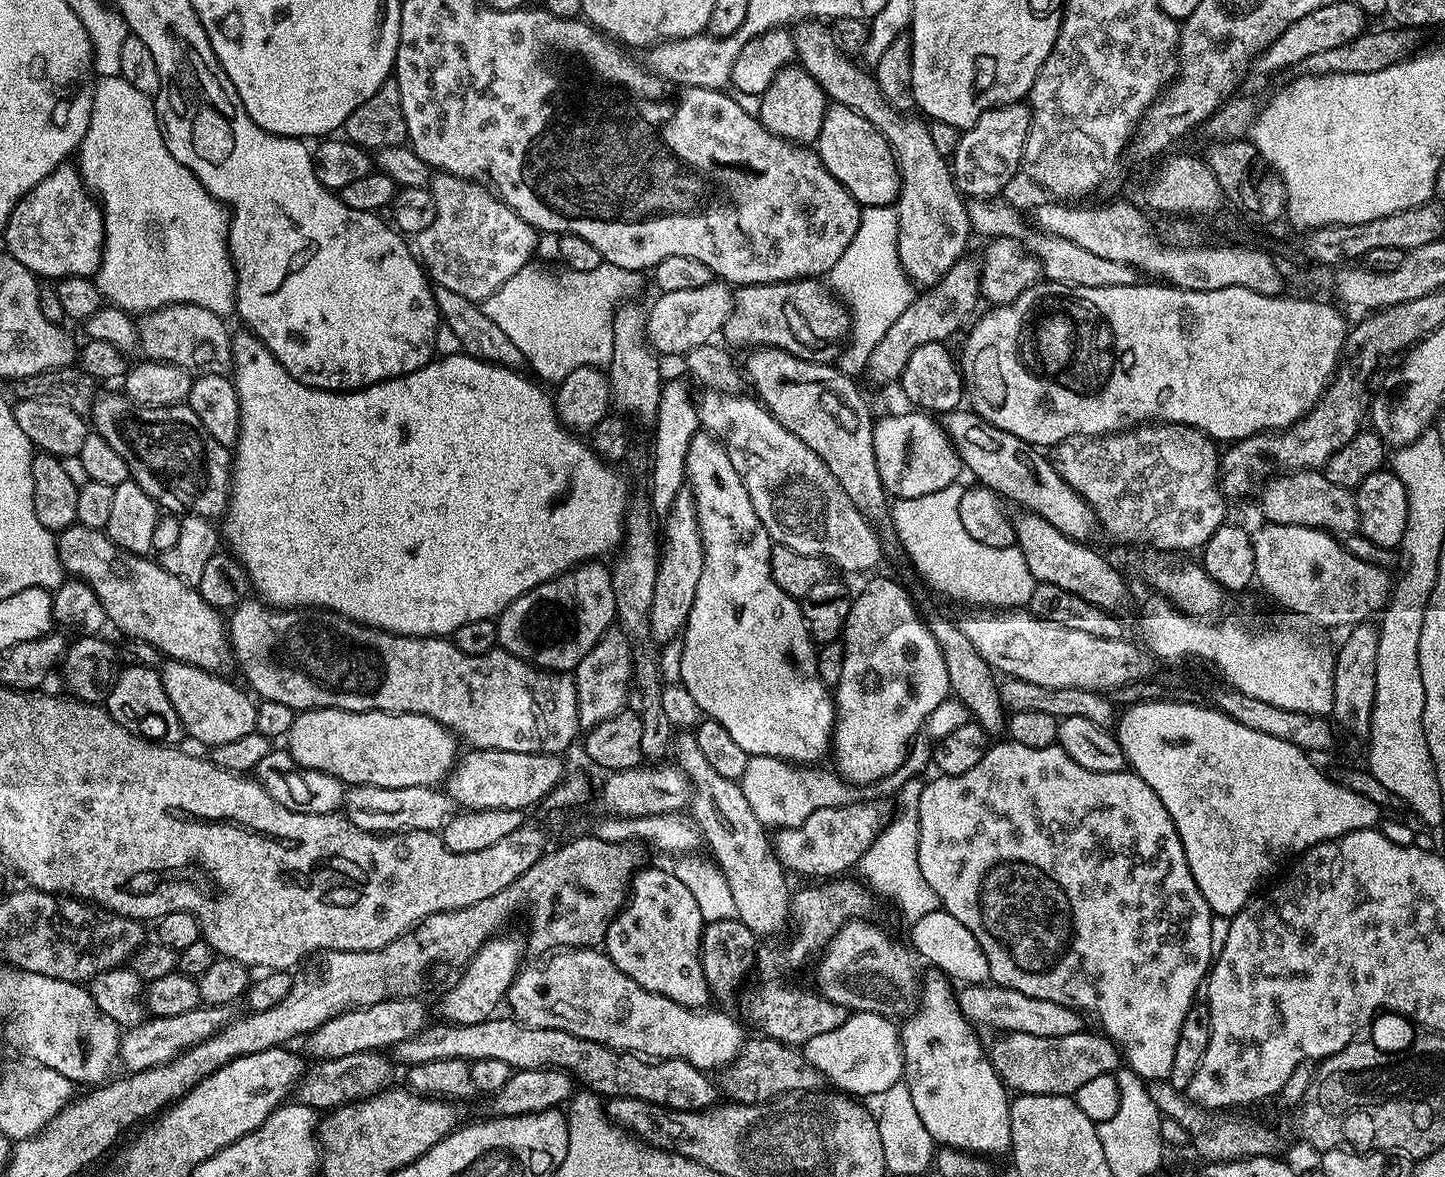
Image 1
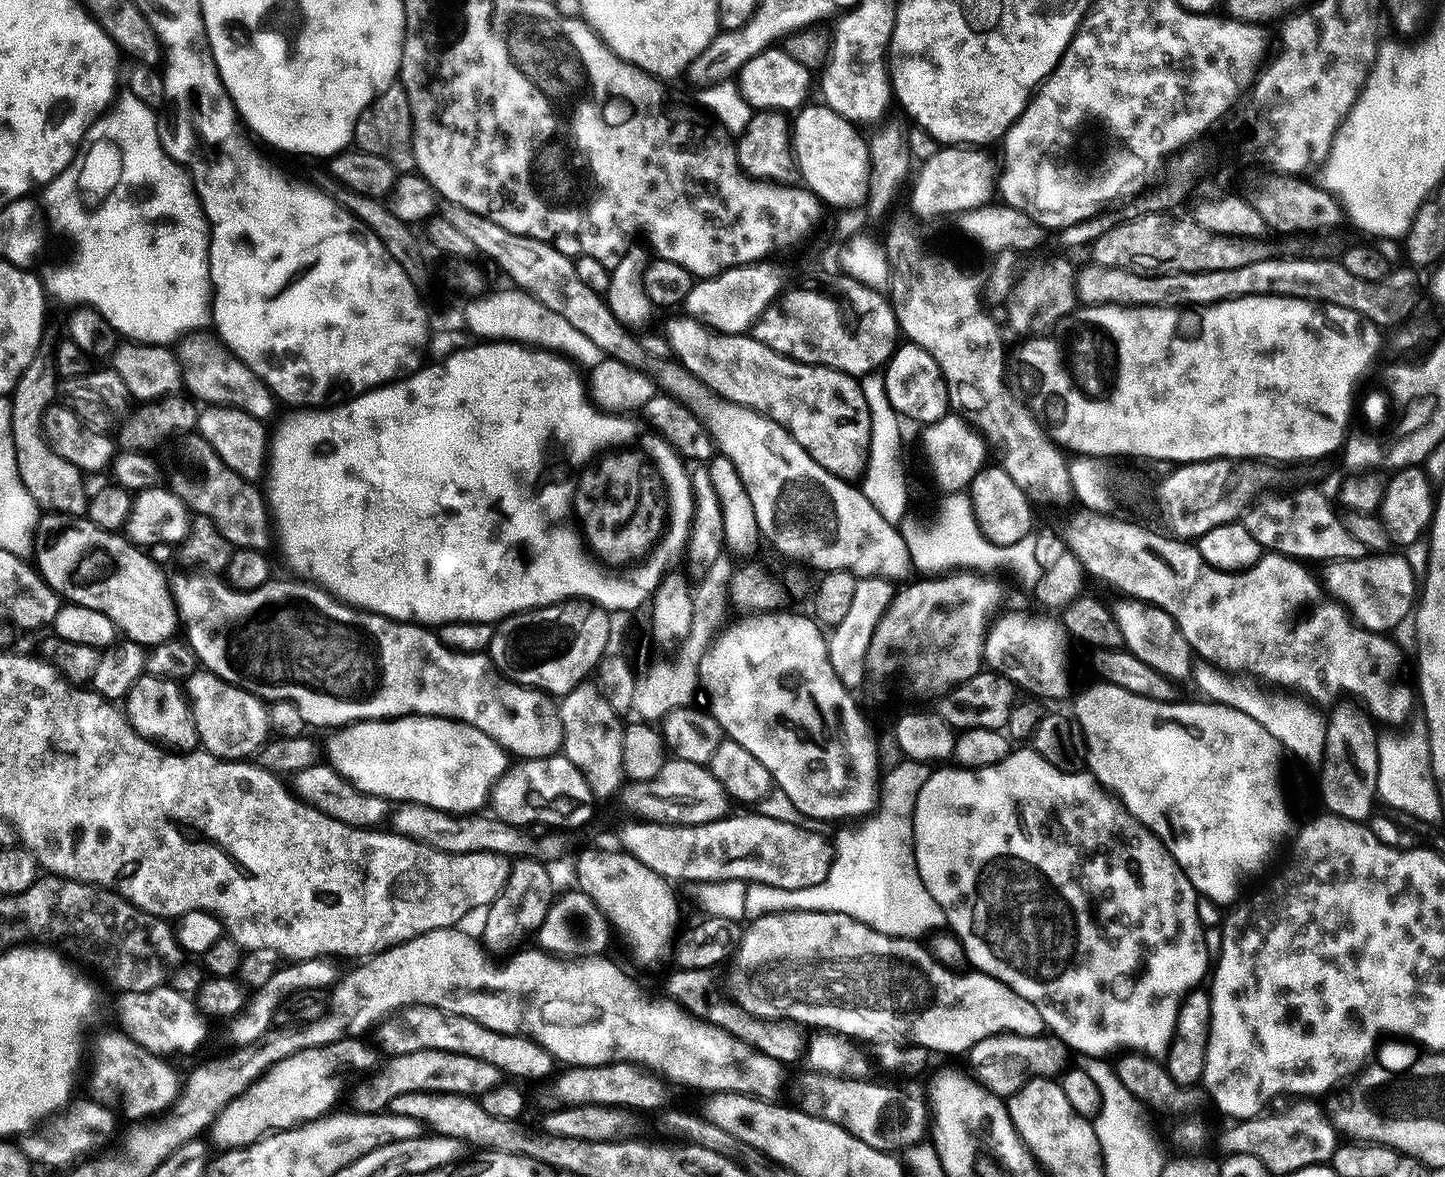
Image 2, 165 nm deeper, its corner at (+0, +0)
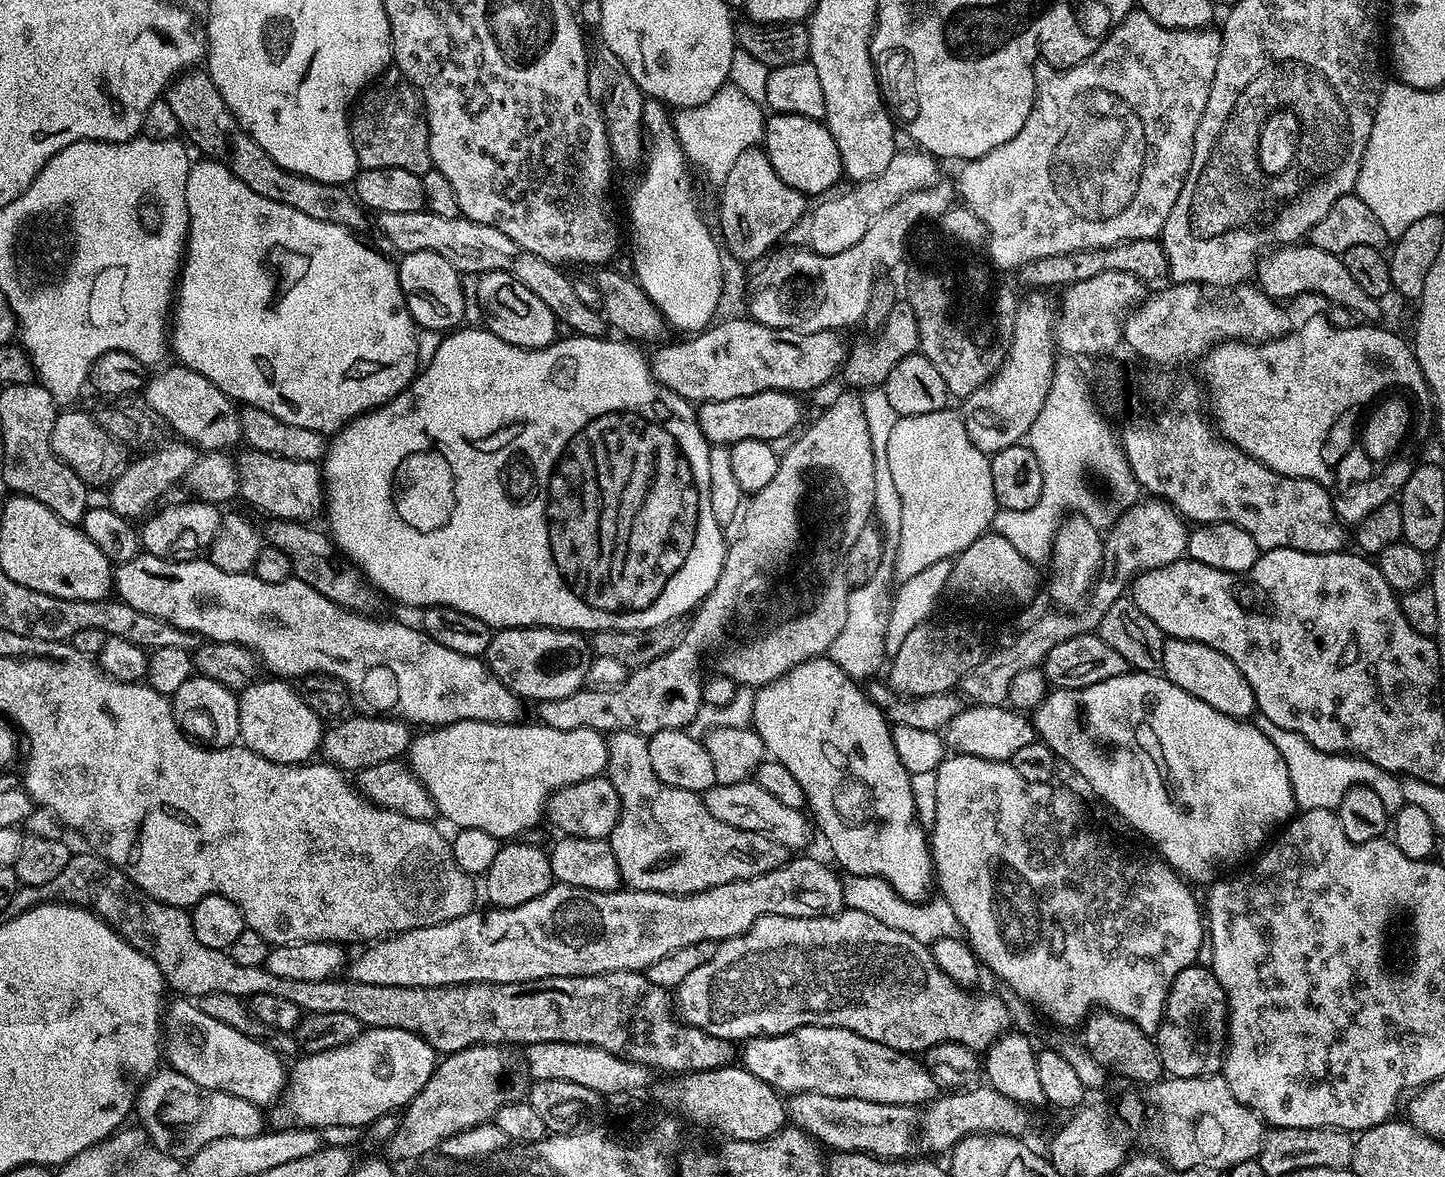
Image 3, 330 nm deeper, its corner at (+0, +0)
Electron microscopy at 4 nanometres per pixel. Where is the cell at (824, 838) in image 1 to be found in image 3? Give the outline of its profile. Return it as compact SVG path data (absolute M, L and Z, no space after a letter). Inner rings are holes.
M622 730L621 732L611 733L606 741L608 744L608 767L606 769L606 775L608 781L614 786L614 790L618 792L618 798L620 799L620 817L612 831L610 843L614 850L614 858L618 862L620 879L629 889L637 892L661 892L662 894L670 894L671 896L688 896L692 892L705 892L707 888L713 888L719 884L729 884L735 880L749 880L750 878L761 876L770 870L779 868L782 864L788 863L790 859L789 849L781 848L780 843L776 840L772 840L762 832L747 832L741 828L726 826L722 822L718 822L714 818L714 814L710 814L710 810L706 810L703 799L697 793L690 790L682 790L681 788L671 788L663 784L658 778L658 774L654 774L654 770L650 766L648 737L641 736L639 732Z

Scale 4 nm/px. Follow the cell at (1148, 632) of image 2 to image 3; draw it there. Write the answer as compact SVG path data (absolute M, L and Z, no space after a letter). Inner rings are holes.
M1165 639L1158 648L1158 668L1164 679L1174 686L1235 720L1244 720L1251 717L1248 716L1251 712L1257 711L1252 688L1245 683L1239 670L1226 658L1226 654L1218 654L1218 650L1202 642Z

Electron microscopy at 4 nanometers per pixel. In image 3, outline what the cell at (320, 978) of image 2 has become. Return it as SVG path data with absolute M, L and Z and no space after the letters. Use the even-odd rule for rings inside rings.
M808 856L802 857L801 860L796 860L796 858L789 859L787 864L782 864L779 868L749 880L735 880L729 884L719 884L713 888L707 888L705 892L692 892L688 896L671 896L661 892L637 892L635 890L595 892L594 890L586 890L578 886L556 882L538 898L534 898L530 902L522 902L522 906L514 906L513 908L489 907L487 909L488 912L473 910L467 912L465 916L459 916L450 922L442 922L438 926L415 928L409 932L401 932L389 935L387 938L381 938L370 947L367 947L370 949L362 953L353 964L351 961L347 965L346 976L349 980L366 982L374 986L450 988L458 984L526 984L537 980L546 980L550 976L593 976L594 974L617 972L618 970L644 972L651 964L658 962L658 958L666 958L666 954L670 954L674 950L682 950L682 946L694 946L703 940L723 942L735 936L741 936L743 932L749 932L754 926L754 922L758 922L758 918L763 916L834 916L838 912L843 912L845 907L844 880L841 877L836 877L826 865L819 864L818 861L811 860Z

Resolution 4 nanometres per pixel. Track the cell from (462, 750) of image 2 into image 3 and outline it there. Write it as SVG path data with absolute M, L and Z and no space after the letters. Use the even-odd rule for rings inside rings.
M459 720L453 724L424 730L413 735L406 753L407 767L434 798L436 811L457 829L486 830L497 838L516 838L519 832L535 826L546 812L548 797L560 788L599 776L608 767L608 744L592 728L554 730L539 722L491 724L481 720Z

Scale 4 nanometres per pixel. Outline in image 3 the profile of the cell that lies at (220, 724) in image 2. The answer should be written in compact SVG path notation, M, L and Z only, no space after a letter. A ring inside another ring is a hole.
M268 678L261 684L252 682L239 693L239 743L276 764L302 764L320 752L320 742L326 731L321 716L291 688L284 678Z

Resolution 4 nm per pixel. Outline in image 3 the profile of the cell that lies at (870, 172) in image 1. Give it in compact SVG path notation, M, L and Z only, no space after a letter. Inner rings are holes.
M785 112L769 115L764 126L762 147L782 182L809 197L819 197L841 183L842 158L827 123Z

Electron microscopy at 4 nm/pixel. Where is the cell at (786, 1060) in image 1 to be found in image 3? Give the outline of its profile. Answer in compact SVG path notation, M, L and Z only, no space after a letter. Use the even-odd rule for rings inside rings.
M990 1086L974 1087L949 1091L949 1096L937 1095L936 1099L923 1109L920 1124L922 1144L924 1140L925 1146L932 1151L947 1153L955 1148L962 1138L974 1136L978 1132L999 1132L1002 1136L1017 1138L1025 1135L1023 1132L1032 1124L1031 1118L1028 1117L1029 1109L1025 1105L1014 1102L1006 1094Z

